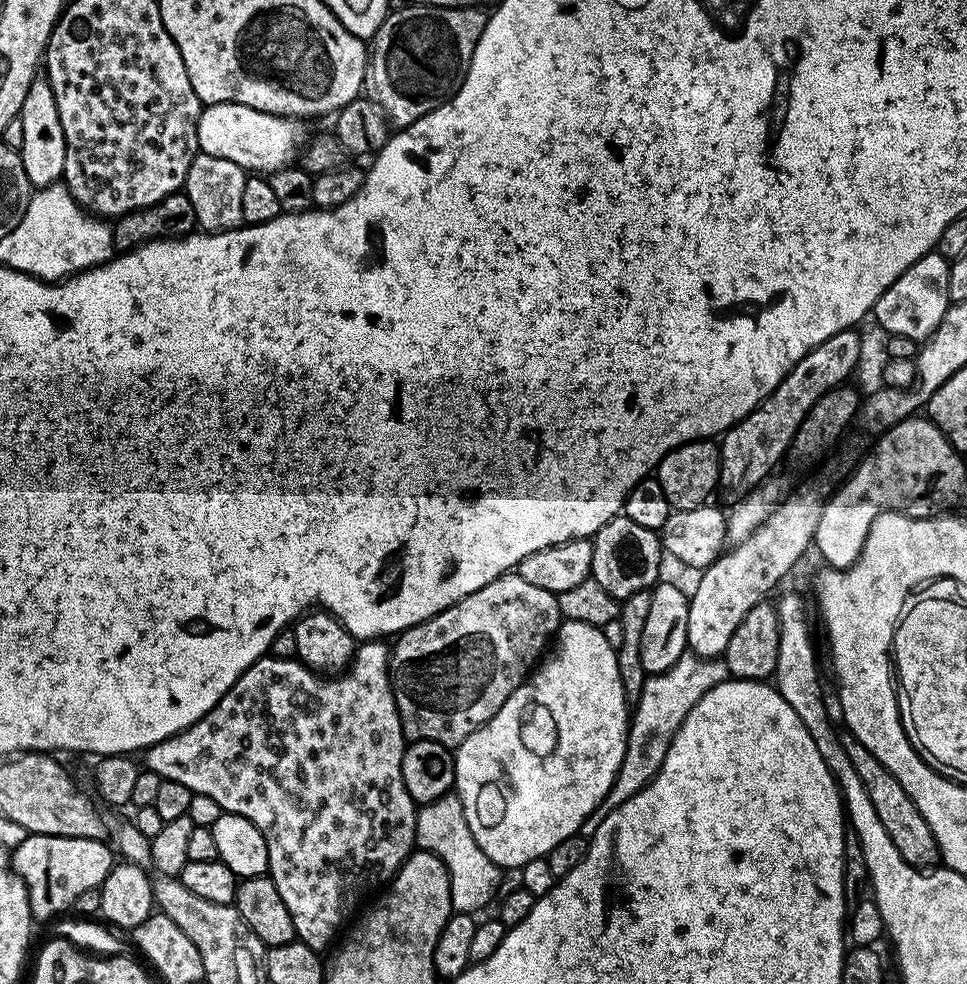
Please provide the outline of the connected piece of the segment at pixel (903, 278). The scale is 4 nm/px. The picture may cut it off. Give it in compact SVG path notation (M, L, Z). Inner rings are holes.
M927 252L896 279L878 299L874 317L888 336L902 335L915 342L923 342L934 334L942 318L948 313L948 270L950 264L939 252Z

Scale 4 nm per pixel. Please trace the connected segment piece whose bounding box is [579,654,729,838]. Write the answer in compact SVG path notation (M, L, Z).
M685 654L674 666L664 672L652 674L645 679L644 688L638 694L634 711L630 716L628 729L628 745L624 751L624 761L618 770L612 788L604 801L582 822L579 835L591 838L598 830L600 823L622 802L626 802L634 794L641 792L647 784L651 784L656 771L662 766L666 754L672 745L672 739L682 726L686 714L694 710L694 706L714 686L729 679L728 668L720 658L705 658L695 654Z

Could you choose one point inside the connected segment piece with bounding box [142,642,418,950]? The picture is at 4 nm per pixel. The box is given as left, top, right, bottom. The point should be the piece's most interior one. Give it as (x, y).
(316, 764)

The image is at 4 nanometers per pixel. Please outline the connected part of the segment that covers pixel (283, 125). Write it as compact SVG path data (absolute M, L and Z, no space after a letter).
M216 103L201 111L196 133L203 155L226 158L246 172L276 174L293 161L291 159L300 140L299 124L295 117L270 115L240 103Z

